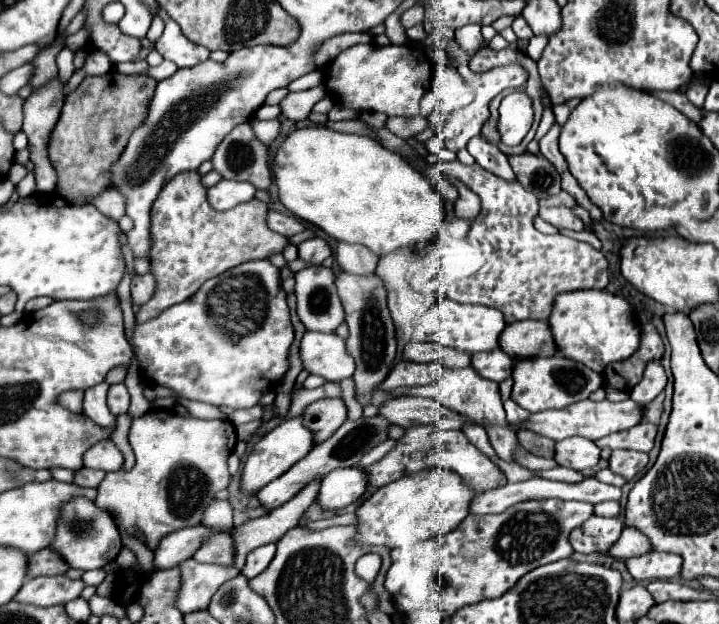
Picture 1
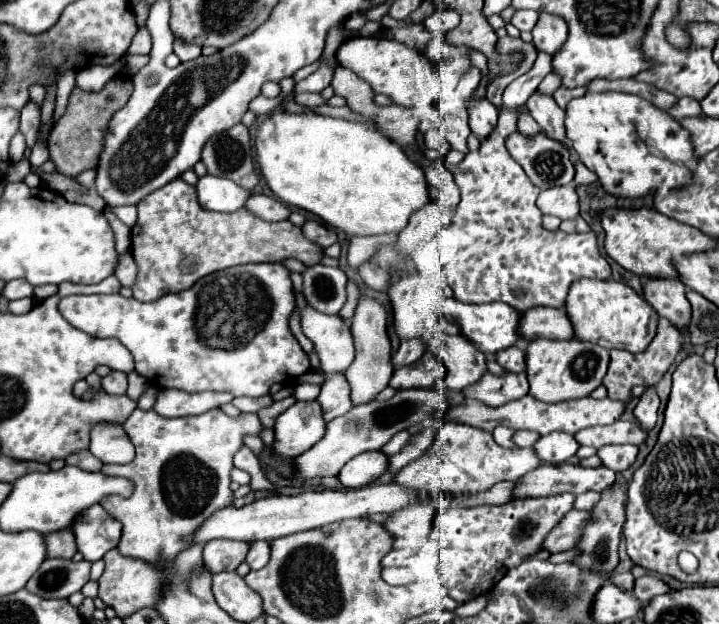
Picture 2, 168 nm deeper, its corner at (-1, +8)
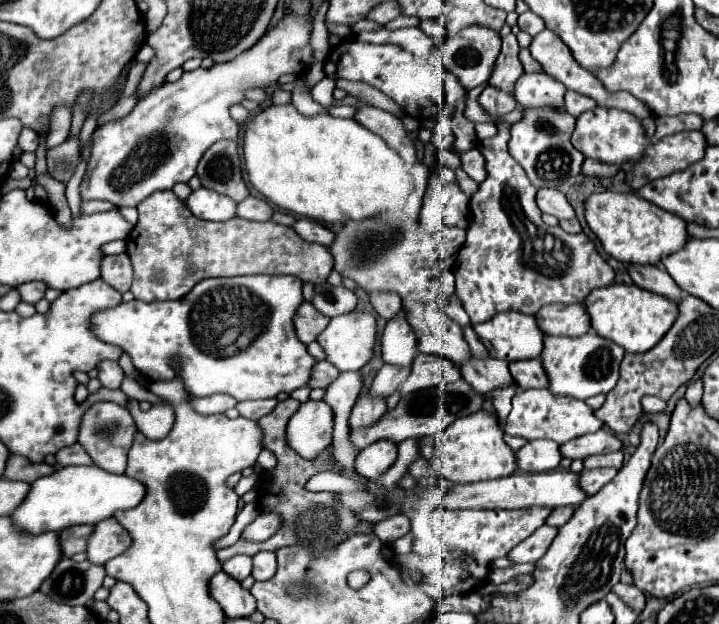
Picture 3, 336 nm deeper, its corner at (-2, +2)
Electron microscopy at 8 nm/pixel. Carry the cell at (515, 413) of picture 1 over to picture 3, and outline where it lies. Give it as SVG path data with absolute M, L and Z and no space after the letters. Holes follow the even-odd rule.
M471 356L463 366L461 366L461 374L463 380L471 382L471 386L475 386L475 390L479 390L479 394L485 396L485 410L491 410L491 402L487 398L487 392L499 386L507 386L513 382L511 374L509 374L509 364L505 360L499 358L475 358Z

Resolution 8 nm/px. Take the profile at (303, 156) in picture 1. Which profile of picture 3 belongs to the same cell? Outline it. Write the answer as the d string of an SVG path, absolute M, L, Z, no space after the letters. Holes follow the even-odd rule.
M293 104L267 106L265 110L259 110L249 116L243 132L243 158L249 182L269 202L293 214L329 224L335 222L343 224L347 220L369 218L371 214L381 214L389 210L389 206L395 202L401 202L397 204L397 212L403 212L407 218L416 220L429 179L429 170L422 161L418 160L409 174L409 168L399 158L399 154L395 154L395 150L391 150L377 134L371 134L365 126L359 126L359 122L355 122L353 118L351 120L333 118L327 112L303 116L295 110Z

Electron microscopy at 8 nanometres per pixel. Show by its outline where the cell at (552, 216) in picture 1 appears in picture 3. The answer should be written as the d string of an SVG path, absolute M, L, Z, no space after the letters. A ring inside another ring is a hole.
M545 188L545 190L537 192L537 206L541 208L541 212L553 214L559 220L575 218L575 212L573 212L571 204L567 202L567 198L559 190L553 190L553 188Z

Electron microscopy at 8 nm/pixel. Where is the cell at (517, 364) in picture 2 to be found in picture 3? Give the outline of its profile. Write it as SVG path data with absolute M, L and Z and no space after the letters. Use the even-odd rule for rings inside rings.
M539 358L535 360L519 360L509 364L511 376L517 382L519 388L529 390L529 388L547 388L547 374L543 370L543 364Z

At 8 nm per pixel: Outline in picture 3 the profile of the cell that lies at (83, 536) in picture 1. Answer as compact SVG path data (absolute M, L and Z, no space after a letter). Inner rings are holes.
M115 520L99 522L95 526L95 534L87 544L87 560L93 564L105 564L107 560L123 554L131 546L129 532Z

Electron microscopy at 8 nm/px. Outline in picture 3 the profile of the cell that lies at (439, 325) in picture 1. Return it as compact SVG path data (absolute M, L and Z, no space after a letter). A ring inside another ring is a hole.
M519 312L495 314L495 318L475 326L487 352L507 362L537 358L543 350L545 334L537 326L535 316Z

